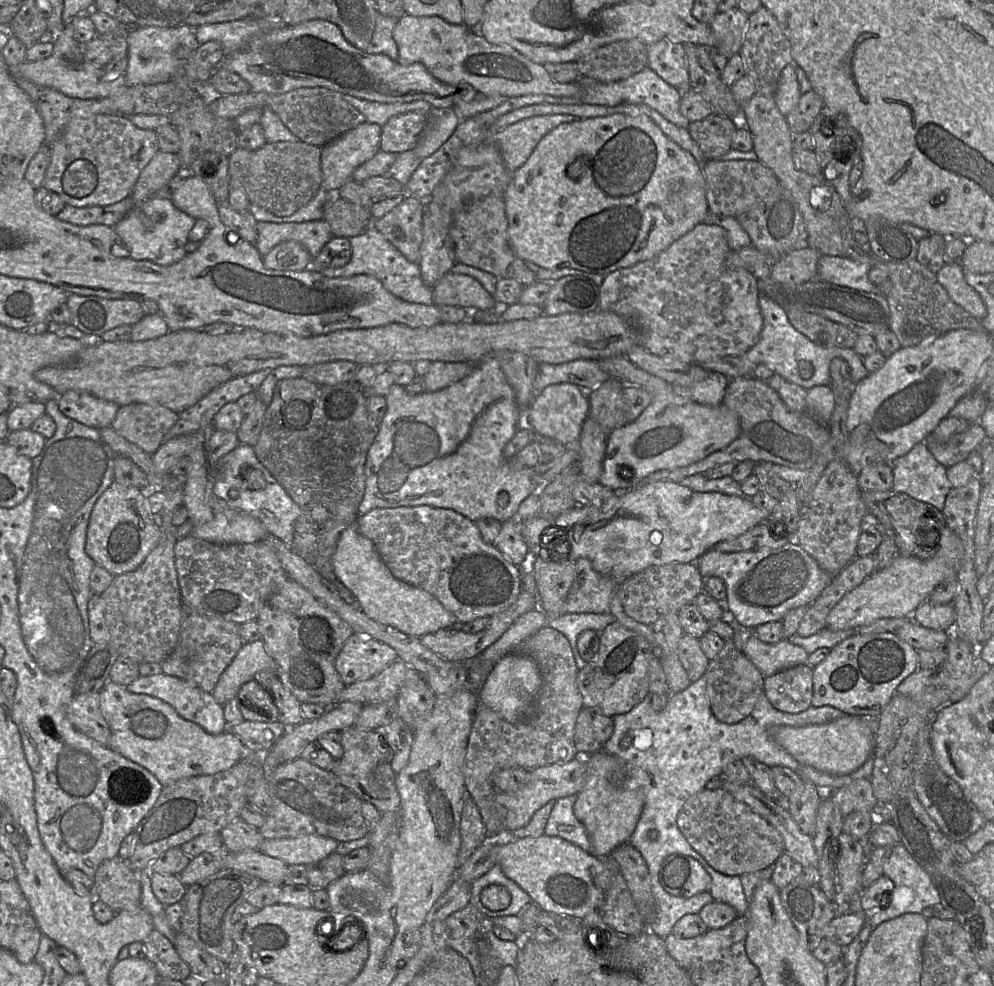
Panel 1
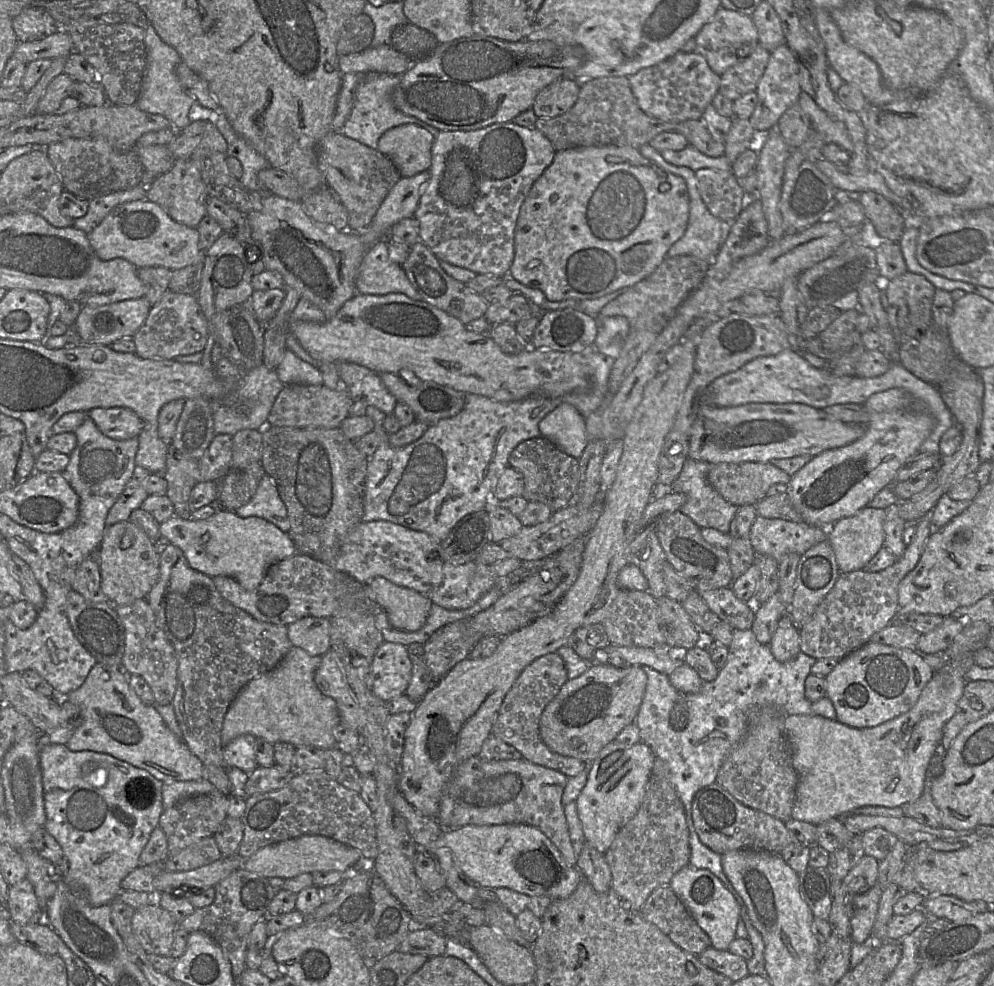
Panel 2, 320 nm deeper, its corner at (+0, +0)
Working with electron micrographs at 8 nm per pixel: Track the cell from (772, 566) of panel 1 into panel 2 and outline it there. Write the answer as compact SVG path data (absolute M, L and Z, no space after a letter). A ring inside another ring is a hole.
M785 613L778 622L778 627L771 639L770 649L779 662L788 662L800 652L800 633Z

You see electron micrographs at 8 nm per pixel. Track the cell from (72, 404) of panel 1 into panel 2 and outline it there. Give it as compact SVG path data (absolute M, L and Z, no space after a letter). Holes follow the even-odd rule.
M127 407L93 408L86 414L104 435L114 440L135 438L143 427L138 415Z

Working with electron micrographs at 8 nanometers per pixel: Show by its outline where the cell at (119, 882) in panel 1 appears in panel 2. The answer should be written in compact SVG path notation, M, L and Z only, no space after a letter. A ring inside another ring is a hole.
M157 903L135 909L132 917L132 933L148 954L171 956L177 927L175 918Z

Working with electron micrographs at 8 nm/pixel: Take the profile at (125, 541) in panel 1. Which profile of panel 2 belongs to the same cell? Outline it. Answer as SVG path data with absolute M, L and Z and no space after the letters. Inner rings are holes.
M131 520L120 521L105 528L98 547L101 590L114 607L147 598L159 577L160 553L156 542Z

